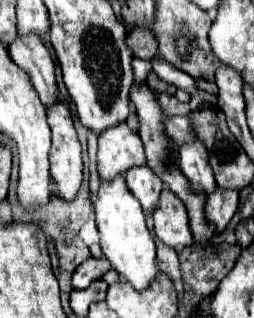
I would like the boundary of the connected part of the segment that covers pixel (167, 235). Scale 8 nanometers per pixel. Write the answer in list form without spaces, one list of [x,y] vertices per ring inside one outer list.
[[[167,187],[161,191],[159,207],[155,207],[155,211],[153,211],[153,223],[155,223],[155,235],[165,245],[177,247],[177,245],[191,245],[193,243],[185,205]]]

